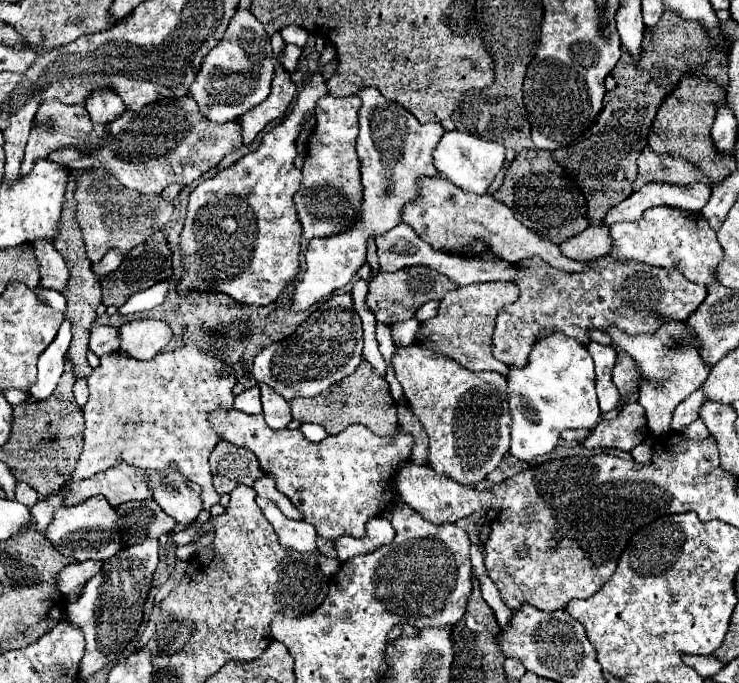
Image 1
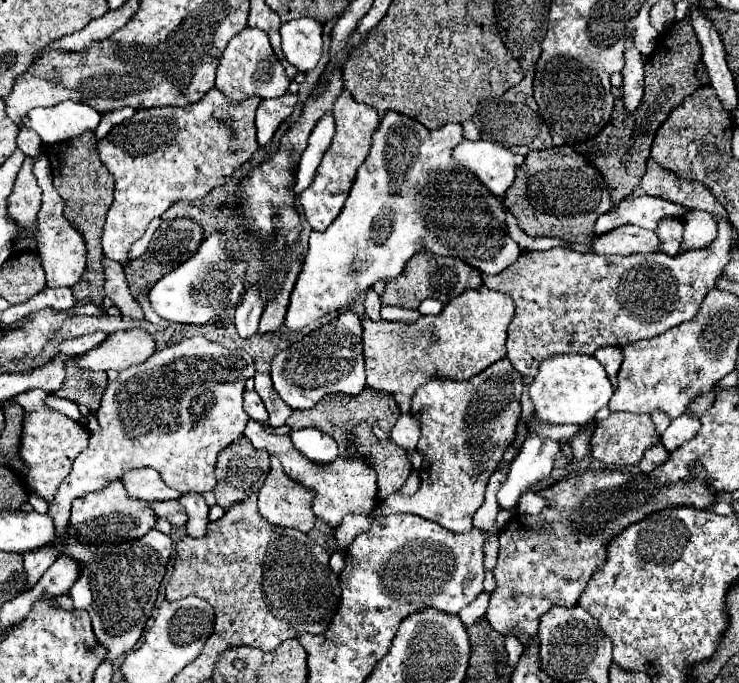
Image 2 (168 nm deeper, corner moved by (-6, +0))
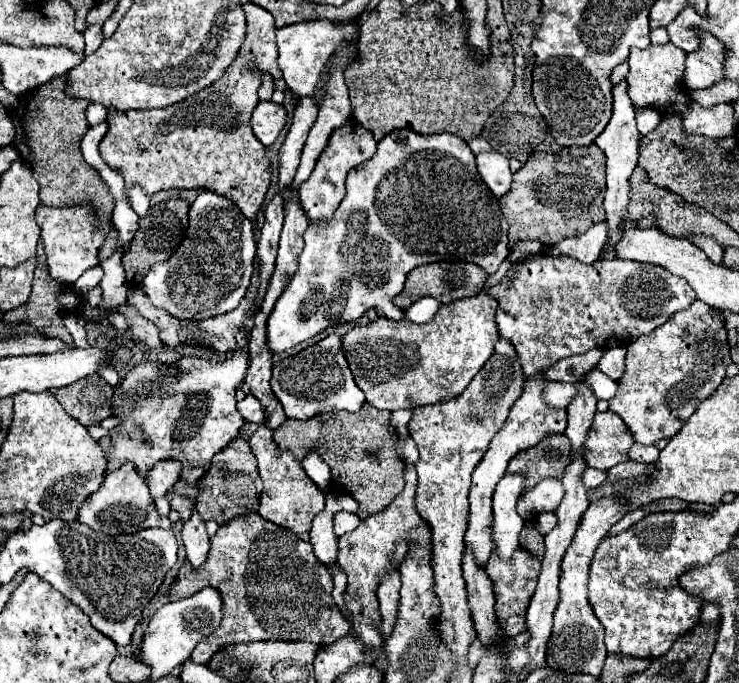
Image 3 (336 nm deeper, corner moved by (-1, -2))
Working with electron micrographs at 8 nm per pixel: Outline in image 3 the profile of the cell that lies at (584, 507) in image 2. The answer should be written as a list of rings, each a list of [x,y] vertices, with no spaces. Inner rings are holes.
[[[518,548],[518,552],[514,554],[514,560],[510,560],[510,562],[494,560],[494,556],[490,556],[490,560],[486,564],[486,574],[490,576],[490,580],[494,584],[494,592],[498,596],[498,612],[502,612],[502,618],[508,624],[506,628],[510,628],[510,632],[514,632],[514,634],[520,634],[526,630],[526,608],[534,594],[538,572],[540,572],[540,562],[522,548]]]

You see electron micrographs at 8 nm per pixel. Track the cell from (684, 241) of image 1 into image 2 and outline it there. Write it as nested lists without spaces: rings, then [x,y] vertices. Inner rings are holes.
[[[663,218],[659,220],[657,226],[657,236],[659,236],[659,250],[663,254],[669,256],[677,256],[681,254],[681,244],[683,244],[683,232],[685,232],[685,224],[679,218]]]

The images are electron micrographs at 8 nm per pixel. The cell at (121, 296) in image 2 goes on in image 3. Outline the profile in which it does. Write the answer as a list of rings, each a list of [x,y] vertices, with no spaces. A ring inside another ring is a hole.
[[[124,304],[124,308],[120,308],[120,310],[122,310],[122,314],[128,318],[128,322],[130,322],[130,332],[132,332],[138,340],[142,340],[142,342],[144,342],[148,348],[152,348],[152,350],[164,346],[162,340],[160,340],[160,336],[158,336],[160,330],[158,330],[150,320],[146,320],[146,318],[140,316],[138,312],[134,312],[134,308],[130,308],[130,304]]]

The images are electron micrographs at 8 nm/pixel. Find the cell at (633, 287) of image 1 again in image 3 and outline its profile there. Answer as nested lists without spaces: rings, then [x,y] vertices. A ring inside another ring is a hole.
[[[536,254],[526,262],[516,266],[516,278],[508,286],[506,278],[488,288],[488,294],[498,300],[496,310],[496,324],[498,332],[510,340],[518,352],[522,370],[526,376],[534,372],[548,370],[554,362],[562,360],[564,356],[584,354],[590,348],[608,350],[612,346],[628,346],[638,336],[650,334],[654,328],[664,324],[674,312],[688,308],[696,296],[686,280],[678,280],[678,276],[670,276],[660,266],[632,262],[632,260],[596,260],[594,264],[582,264],[568,256],[546,256]]]

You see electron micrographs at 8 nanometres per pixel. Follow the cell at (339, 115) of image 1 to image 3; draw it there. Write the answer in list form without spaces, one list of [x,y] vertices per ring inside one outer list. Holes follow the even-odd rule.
[[[348,120],[342,128],[334,130],[330,140],[328,140],[328,146],[324,148],[324,152],[320,154],[318,162],[316,162],[316,168],[312,170],[310,178],[300,184],[298,192],[300,192],[300,200],[302,200],[302,208],[306,212],[306,216],[314,222],[314,220],[330,220],[330,216],[334,214],[334,208],[338,208],[338,204],[342,202],[344,198],[344,182],[346,182],[346,174],[370,160],[376,152],[376,140],[374,136],[370,136],[370,132],[366,132],[366,128],[358,126],[356,120]]]

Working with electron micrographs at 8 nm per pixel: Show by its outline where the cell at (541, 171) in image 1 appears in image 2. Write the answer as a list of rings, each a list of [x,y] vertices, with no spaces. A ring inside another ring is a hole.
[[[573,146],[531,150],[517,168],[515,182],[505,192],[503,206],[517,218],[525,234],[557,236],[575,244],[591,242],[597,218],[613,208],[603,178],[573,150]]]

